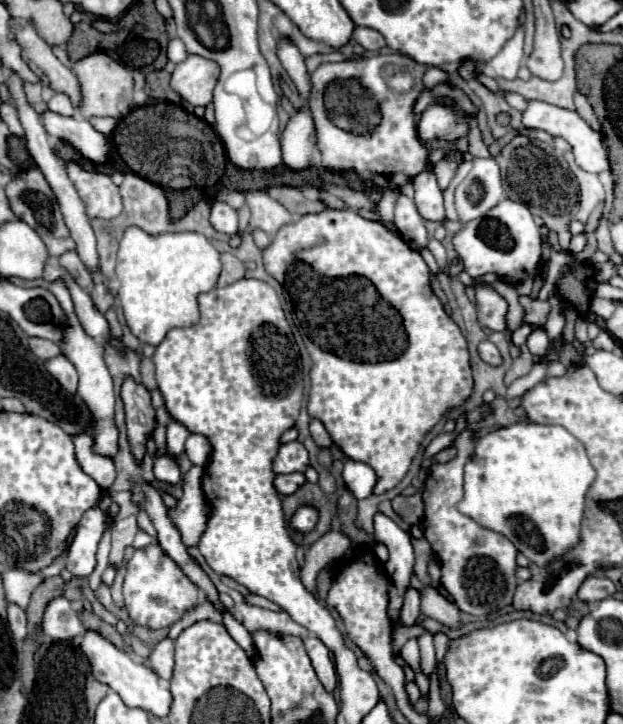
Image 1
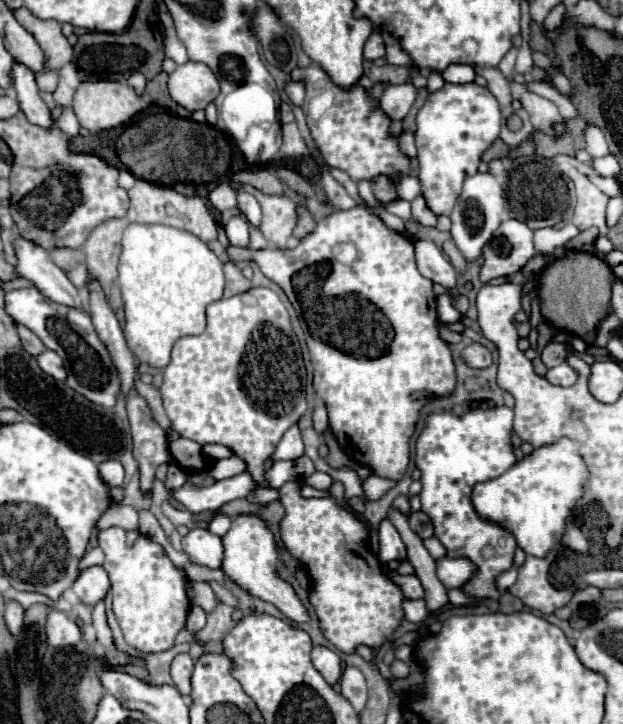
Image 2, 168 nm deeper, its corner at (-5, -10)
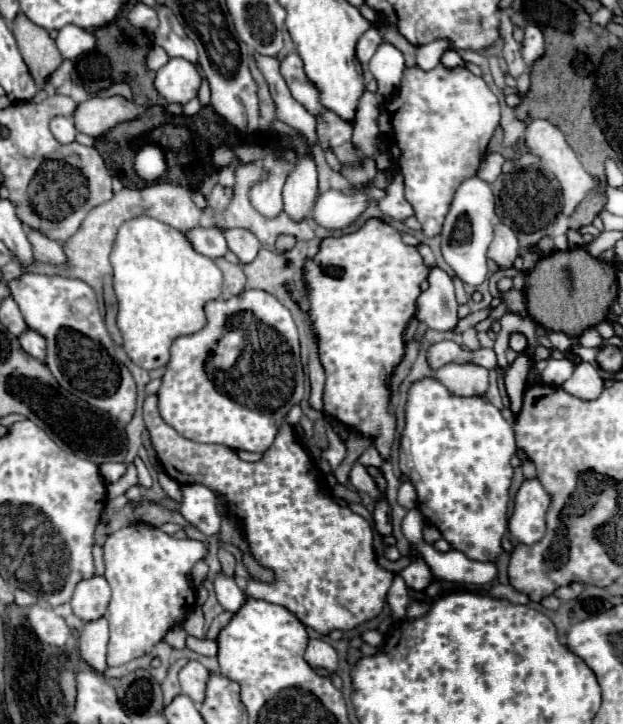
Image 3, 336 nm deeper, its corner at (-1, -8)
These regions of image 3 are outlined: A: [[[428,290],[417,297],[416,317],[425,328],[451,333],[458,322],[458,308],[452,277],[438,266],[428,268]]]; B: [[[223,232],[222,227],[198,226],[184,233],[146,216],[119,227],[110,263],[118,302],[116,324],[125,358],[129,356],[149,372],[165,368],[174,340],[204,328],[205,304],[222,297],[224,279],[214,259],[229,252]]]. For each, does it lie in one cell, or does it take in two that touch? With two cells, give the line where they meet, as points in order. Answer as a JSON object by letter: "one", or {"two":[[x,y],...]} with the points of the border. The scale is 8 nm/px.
{"A":"one","B":{"two":[[185,233],[184,235],[195,249],[213,259]]}}

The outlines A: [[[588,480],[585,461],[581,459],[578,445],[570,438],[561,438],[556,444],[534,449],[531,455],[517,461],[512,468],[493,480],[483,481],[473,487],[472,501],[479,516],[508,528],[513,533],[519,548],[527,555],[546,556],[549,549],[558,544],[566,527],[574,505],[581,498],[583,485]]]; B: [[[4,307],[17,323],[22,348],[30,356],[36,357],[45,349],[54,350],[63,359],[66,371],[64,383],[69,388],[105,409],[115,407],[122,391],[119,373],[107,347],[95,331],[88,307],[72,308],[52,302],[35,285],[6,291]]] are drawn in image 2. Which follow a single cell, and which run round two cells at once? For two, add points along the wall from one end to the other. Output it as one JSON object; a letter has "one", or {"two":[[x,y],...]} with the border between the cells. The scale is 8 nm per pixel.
{"A":"one","B":{"two":[[17,324],[26,325],[46,348]]}}

